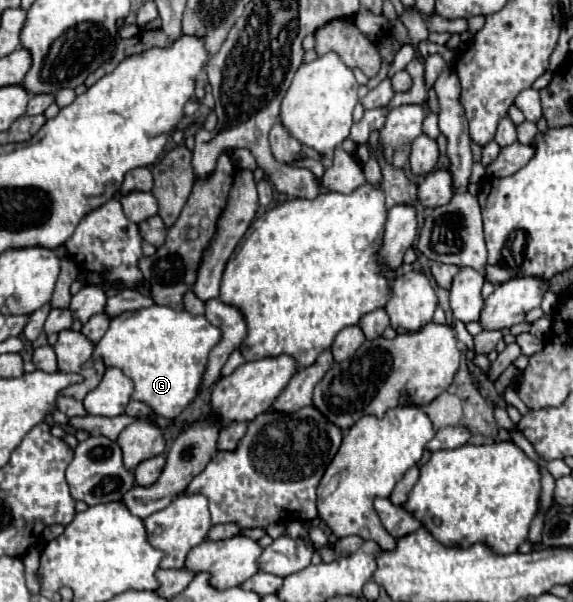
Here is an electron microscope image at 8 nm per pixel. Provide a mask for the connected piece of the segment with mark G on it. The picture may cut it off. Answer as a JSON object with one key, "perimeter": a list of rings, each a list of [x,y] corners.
{"perimeter":[[[154,304],[112,318],[110,328],[94,346],[94,356],[84,368],[96,360],[102,360],[104,366],[120,368],[134,382],[134,400],[148,404],[158,416],[176,418],[198,396],[208,354],[220,336],[220,330],[204,316],[192,316],[186,310],[176,312],[168,306]]]}

